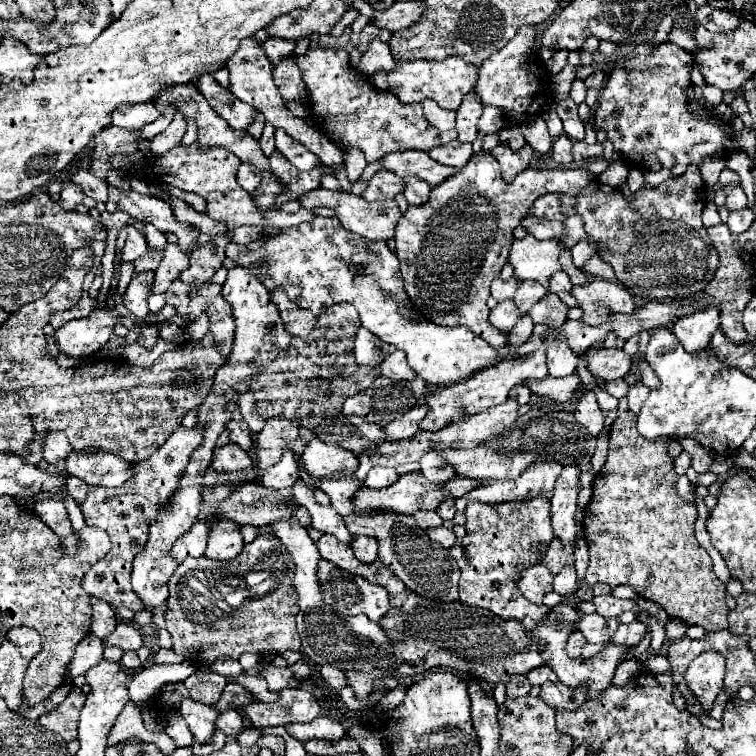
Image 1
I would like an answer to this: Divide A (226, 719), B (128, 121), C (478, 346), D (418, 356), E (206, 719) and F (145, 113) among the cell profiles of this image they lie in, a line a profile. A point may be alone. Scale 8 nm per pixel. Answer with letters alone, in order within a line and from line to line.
A
B F
C D
E

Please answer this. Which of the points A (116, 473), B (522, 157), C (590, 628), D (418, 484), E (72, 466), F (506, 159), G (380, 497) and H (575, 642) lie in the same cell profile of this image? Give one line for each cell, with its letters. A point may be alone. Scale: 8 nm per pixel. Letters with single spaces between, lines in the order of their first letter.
A E
B F
C
D G
H

